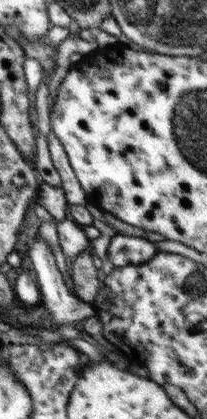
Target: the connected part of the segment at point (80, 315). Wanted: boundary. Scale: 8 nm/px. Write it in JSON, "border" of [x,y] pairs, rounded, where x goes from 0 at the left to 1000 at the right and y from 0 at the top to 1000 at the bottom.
{"border":[[[203,563],[140,589],[179,652],[193,718],[266,773],[353,773],[469,749],[444,723],[396,718],[338,692],[275,635],[256,599]]]}

